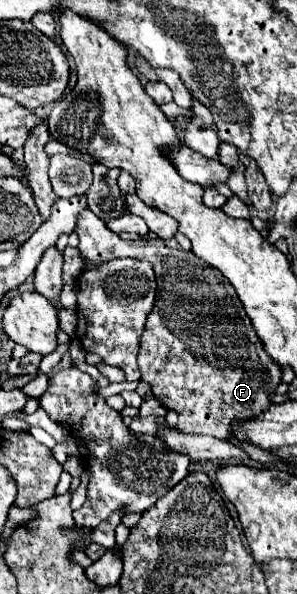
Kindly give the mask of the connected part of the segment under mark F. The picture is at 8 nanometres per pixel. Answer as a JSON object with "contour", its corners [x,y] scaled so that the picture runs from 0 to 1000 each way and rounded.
{"contour":[[[300,352],[273,355],[259,365],[253,392],[266,396],[266,426],[279,446],[340,446],[380,439],[394,433],[448,433],[488,436],[515,446],[529,463],[529,500],[515,524],[495,534],[488,557],[475,564],[475,591],[468,591],[468,621],[475,638],[508,648],[515,665],[562,685],[603,695],[596,719],[623,729],[710,732],[731,739],[778,739],[771,726],[791,709],[825,702],[872,699],[892,685],[912,682],[906,668],[926,662],[946,645],[946,618],[892,598],[872,567],[852,561],[845,540],[778,483],[778,476],[690,439],[677,439],[650,423],[616,423],[589,402],[515,399],[495,406],[414,406],[401,396],[374,392],[354,375]]]}

